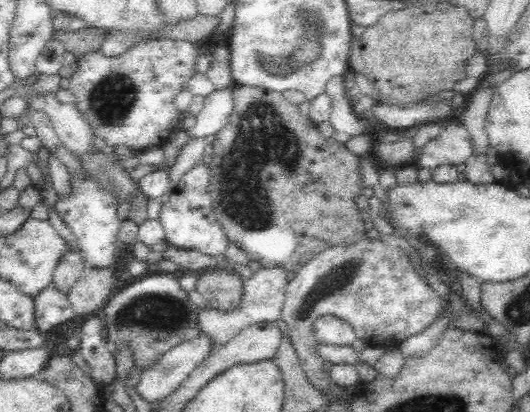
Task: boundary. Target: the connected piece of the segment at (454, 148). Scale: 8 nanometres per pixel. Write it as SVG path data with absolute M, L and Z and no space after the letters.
M454 121L426 144L416 162L416 167L456 166L466 163L473 153L474 142L470 132L464 124L457 124Z

